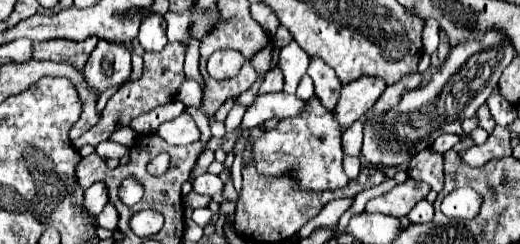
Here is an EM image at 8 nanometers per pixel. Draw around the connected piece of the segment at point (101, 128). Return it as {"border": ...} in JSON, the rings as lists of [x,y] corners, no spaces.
{"border":[[[169,42],[165,46],[165,50],[161,50],[159,54],[151,54],[151,52],[145,52],[143,54],[143,74],[139,80],[131,80],[131,82],[125,82],[113,96],[111,100],[107,102],[107,106],[103,108],[101,112],[101,118],[99,122],[87,130],[81,138],[77,138],[73,142],[73,146],[79,150],[83,144],[91,144],[91,146],[97,146],[99,142],[103,140],[109,140],[111,134],[123,126],[129,126],[131,120],[151,112],[153,108],[157,106],[163,106],[171,100],[177,98],[177,90],[179,86],[183,84],[185,80],[185,74],[183,74],[183,60],[185,60],[185,54],[187,54],[187,46],[181,44],[181,42]]]}

